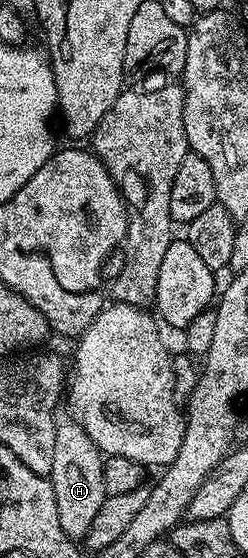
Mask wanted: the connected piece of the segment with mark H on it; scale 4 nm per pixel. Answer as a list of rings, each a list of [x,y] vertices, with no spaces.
[[[70,419],[57,420],[56,449],[52,449],[52,469],[48,478],[56,493],[56,510],[64,533],[69,539],[82,541],[107,497],[102,468],[104,456],[92,437],[82,430],[81,423]]]

